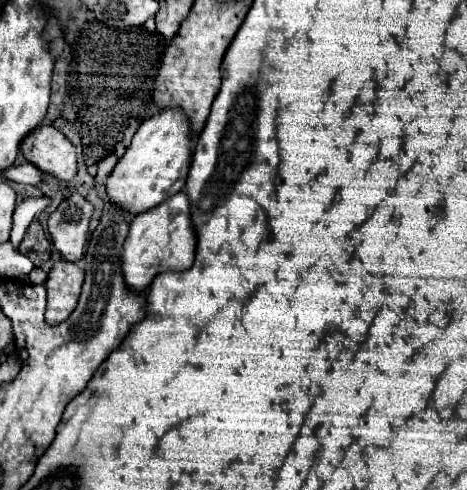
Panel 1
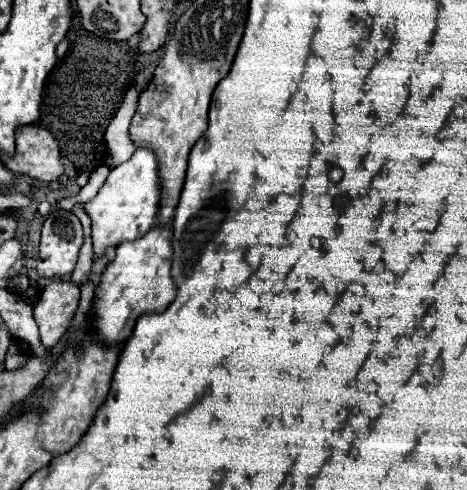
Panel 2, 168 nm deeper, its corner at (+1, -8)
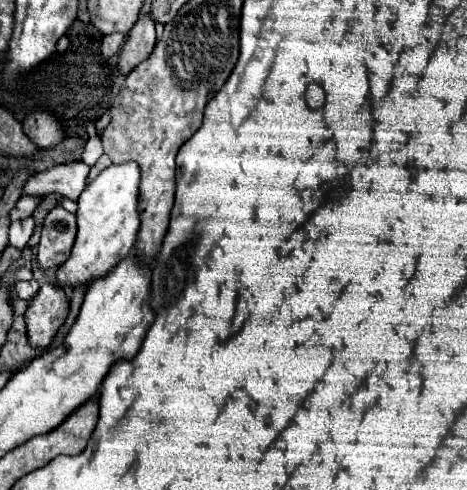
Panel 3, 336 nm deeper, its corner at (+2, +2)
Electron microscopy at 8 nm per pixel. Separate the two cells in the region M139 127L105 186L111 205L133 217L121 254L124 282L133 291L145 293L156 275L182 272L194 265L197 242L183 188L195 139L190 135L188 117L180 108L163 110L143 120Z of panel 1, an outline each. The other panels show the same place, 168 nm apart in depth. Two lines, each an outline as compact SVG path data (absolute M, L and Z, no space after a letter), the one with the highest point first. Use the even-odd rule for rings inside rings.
M180 108L163 110L143 120L132 142L106 178L106 194L111 205L136 217L157 208L170 196L183 191L190 171L195 139L190 135L188 117Z
M184 191L170 196L157 208L137 214L131 221L121 254L121 269L127 287L145 293L156 275L182 272L194 265L196 236L190 218L190 204Z

